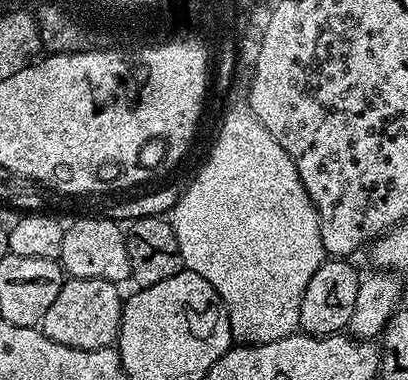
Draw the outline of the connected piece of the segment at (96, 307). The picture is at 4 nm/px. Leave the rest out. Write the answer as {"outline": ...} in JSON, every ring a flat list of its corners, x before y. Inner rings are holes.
{"outline":[[69,278,59,288,59,296,51,308,47,308,47,316,39,323,39,329,51,340,59,344,67,344,76,350,98,350,104,346,113,346,117,341,117,333,121,331,121,307,123,294,120,294,118,283,99,280,98,278]]}

